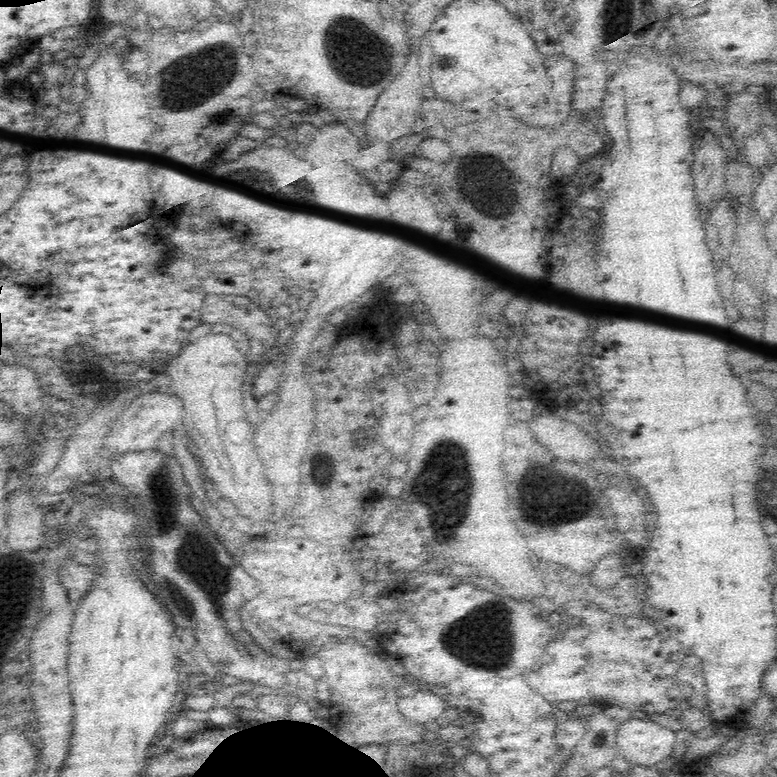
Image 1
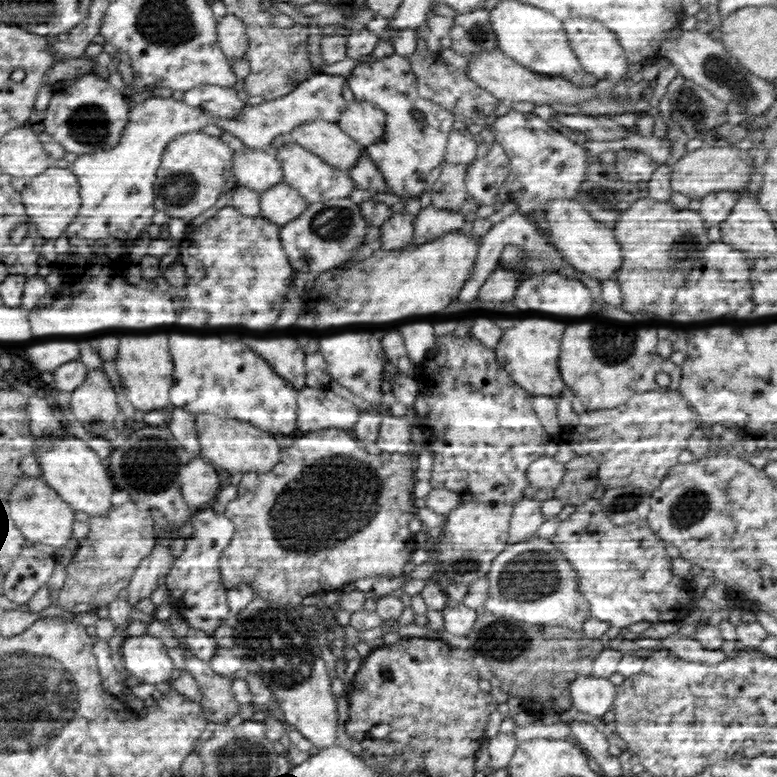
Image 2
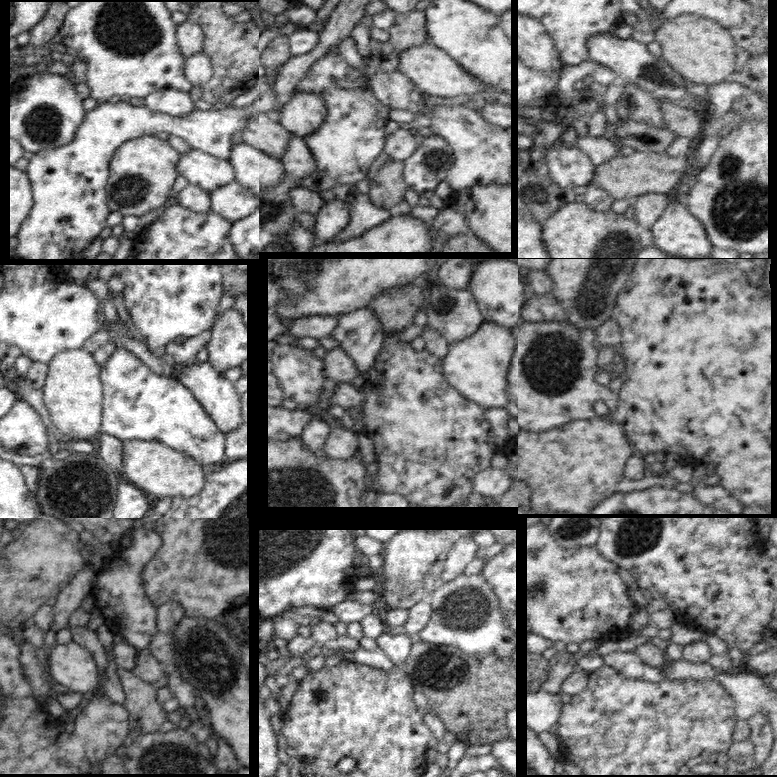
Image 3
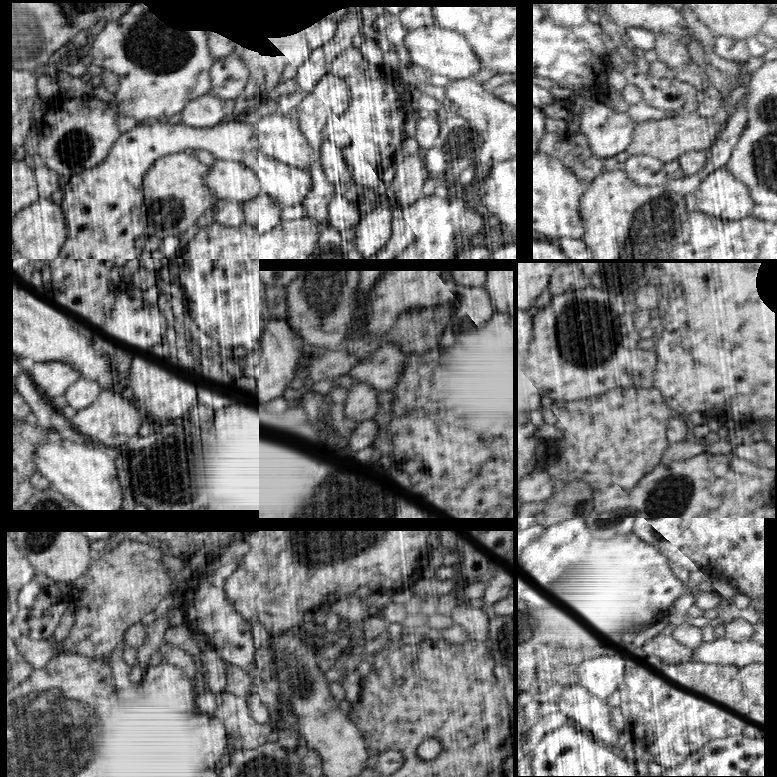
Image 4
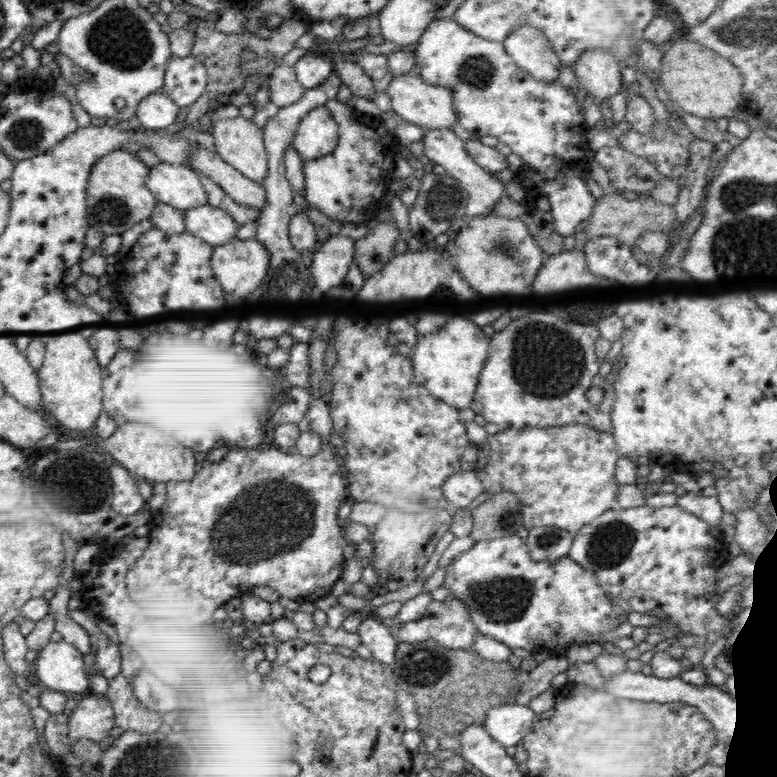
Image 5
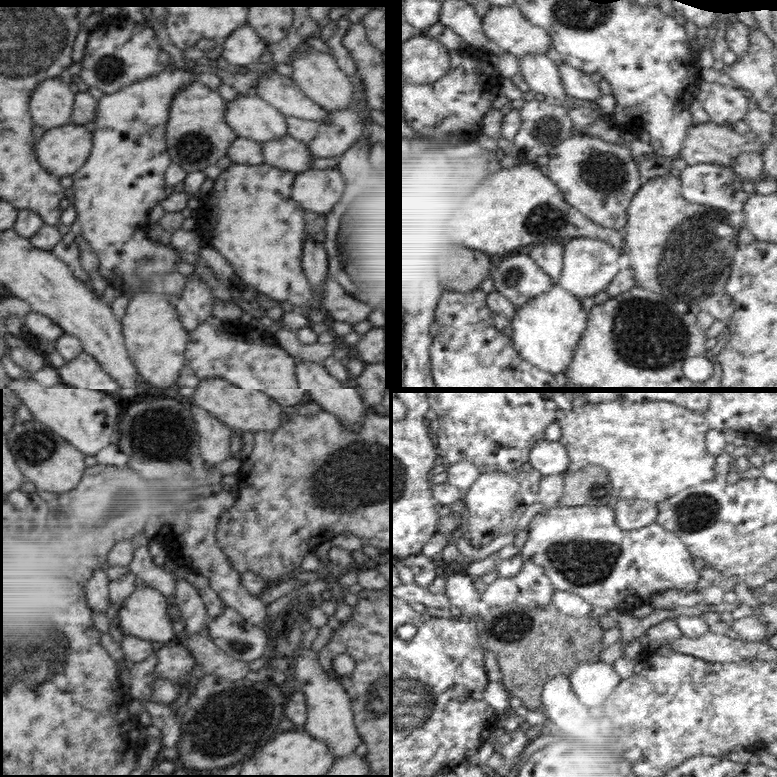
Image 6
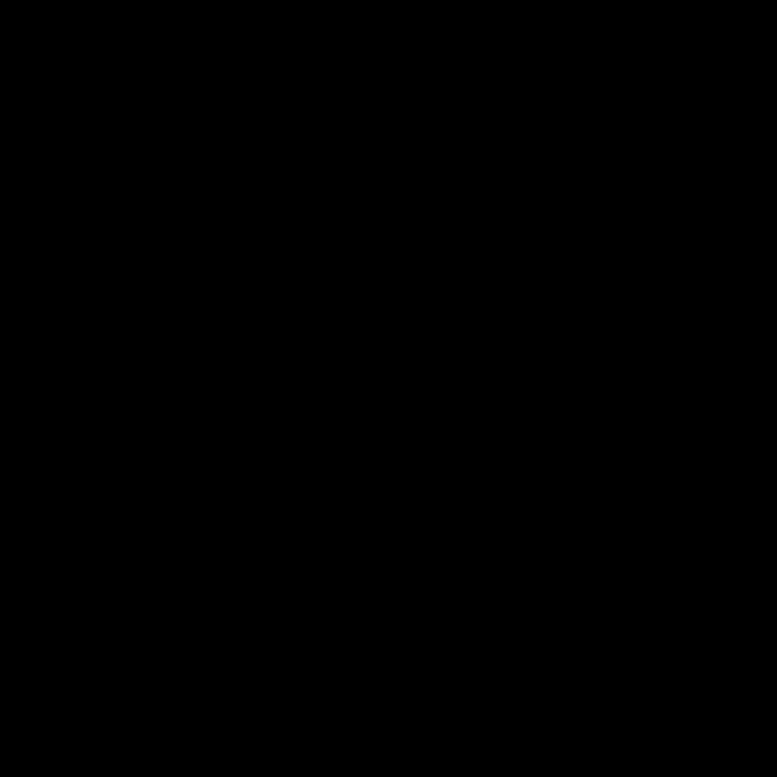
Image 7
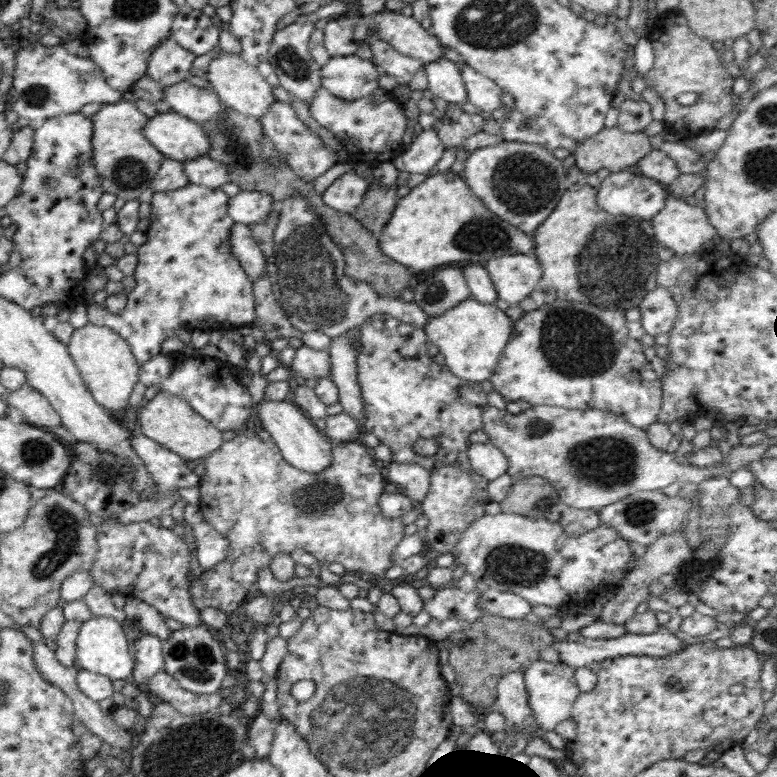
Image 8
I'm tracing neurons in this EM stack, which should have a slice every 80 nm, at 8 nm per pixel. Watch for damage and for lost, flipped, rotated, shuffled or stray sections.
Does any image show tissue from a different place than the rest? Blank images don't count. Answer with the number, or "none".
1

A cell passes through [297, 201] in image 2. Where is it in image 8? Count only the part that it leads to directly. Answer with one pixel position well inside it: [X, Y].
[203, 171]

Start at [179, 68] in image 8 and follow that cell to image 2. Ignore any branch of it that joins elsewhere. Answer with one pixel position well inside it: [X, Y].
[221, 101]

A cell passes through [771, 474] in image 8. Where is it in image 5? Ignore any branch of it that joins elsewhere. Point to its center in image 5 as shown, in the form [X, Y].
[750, 532]

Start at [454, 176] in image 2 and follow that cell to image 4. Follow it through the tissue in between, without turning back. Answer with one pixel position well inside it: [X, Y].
[407, 187]

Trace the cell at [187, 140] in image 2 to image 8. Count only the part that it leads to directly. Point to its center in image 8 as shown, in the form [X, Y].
[126, 161]

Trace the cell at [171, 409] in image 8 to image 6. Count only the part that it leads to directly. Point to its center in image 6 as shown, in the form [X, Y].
[242, 406]

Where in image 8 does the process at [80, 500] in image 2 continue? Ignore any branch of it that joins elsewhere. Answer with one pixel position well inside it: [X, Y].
[32, 455]

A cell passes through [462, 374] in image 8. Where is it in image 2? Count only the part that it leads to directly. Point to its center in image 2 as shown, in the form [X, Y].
[531, 353]

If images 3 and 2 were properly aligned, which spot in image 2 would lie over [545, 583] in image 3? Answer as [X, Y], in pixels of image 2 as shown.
[594, 563]

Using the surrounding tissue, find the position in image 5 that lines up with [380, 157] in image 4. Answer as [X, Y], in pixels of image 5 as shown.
[362, 210]

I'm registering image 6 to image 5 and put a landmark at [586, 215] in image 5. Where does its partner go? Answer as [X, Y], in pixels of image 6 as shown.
[690, 144]

